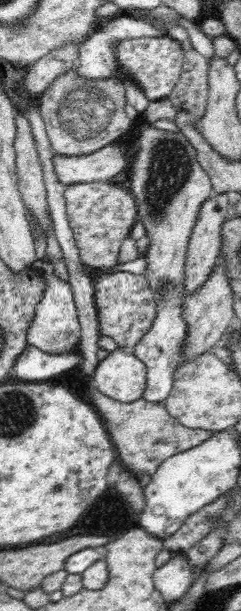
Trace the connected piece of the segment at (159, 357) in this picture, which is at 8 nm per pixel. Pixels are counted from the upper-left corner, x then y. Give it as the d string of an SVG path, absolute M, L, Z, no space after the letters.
M183 285L168 287L168 291L164 291L160 297L160 304L157 305L157 314L152 325L142 339L130 349L140 361L145 363L147 368L146 391L143 395L146 400L162 401L168 397L173 387L173 374L186 335L186 324L181 318L181 305L184 299Z

